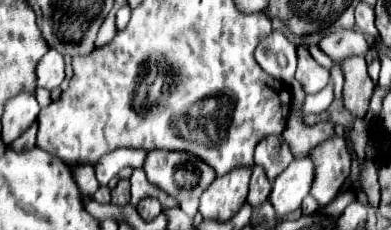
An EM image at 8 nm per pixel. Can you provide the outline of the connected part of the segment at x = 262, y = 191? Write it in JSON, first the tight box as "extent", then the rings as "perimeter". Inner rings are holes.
{"extent":[248,165,270,207],"perimeter":[[[252,165],[252,179],[250,179],[250,195],[248,195],[248,203],[258,207],[258,203],[264,203],[270,195],[270,181],[266,177],[266,173],[262,171],[262,167]]]}

